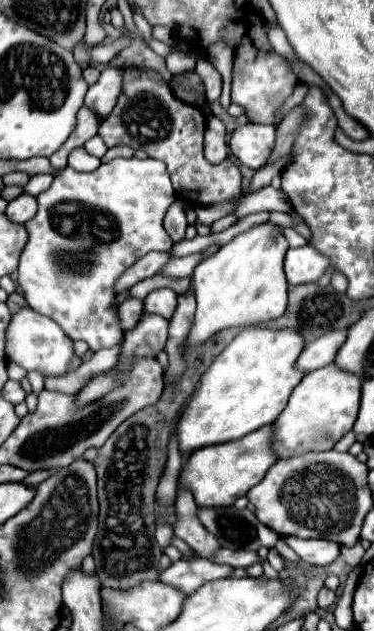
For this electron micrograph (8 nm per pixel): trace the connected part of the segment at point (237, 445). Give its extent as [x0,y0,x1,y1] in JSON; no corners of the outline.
[177,426,275,508]

